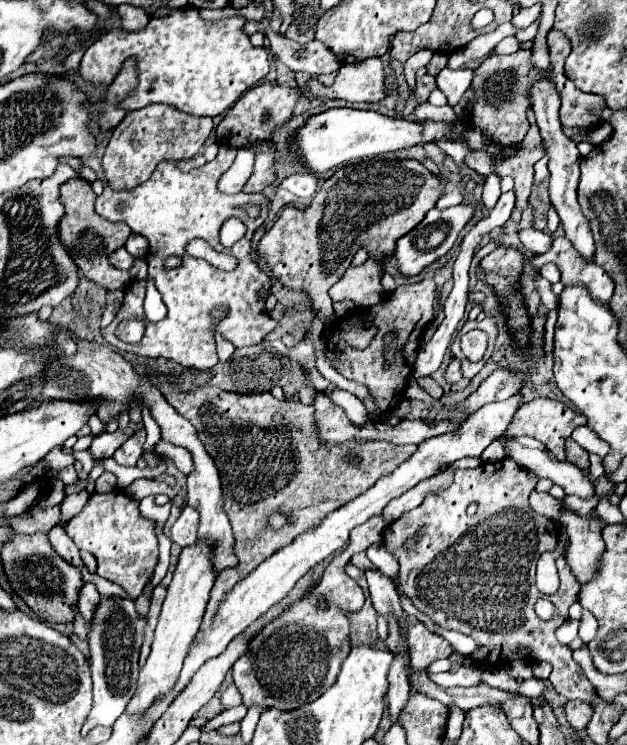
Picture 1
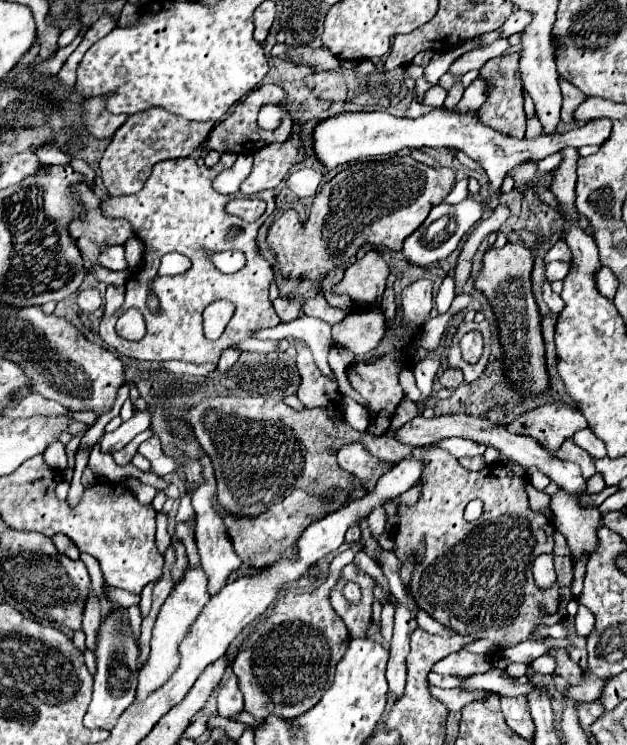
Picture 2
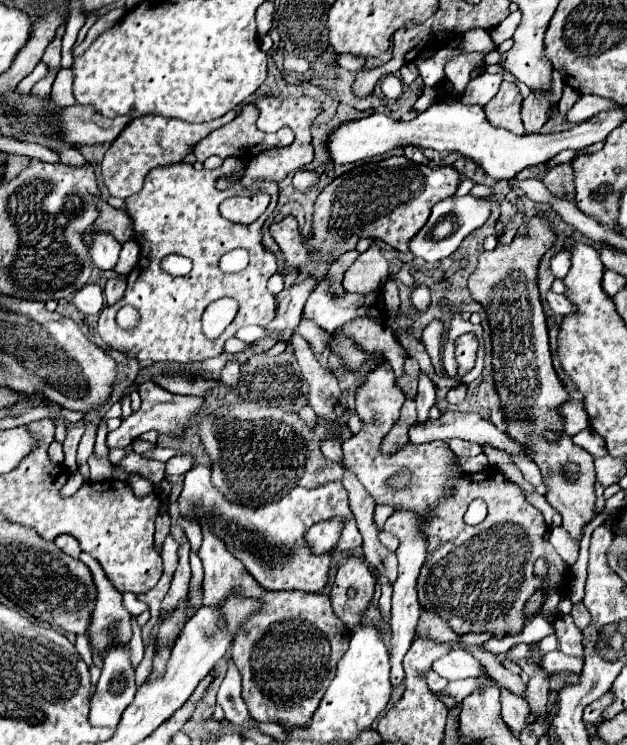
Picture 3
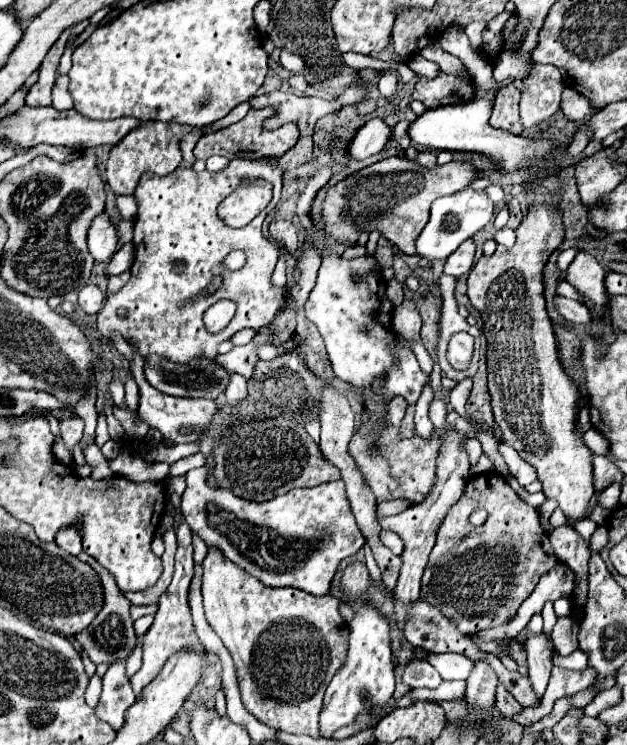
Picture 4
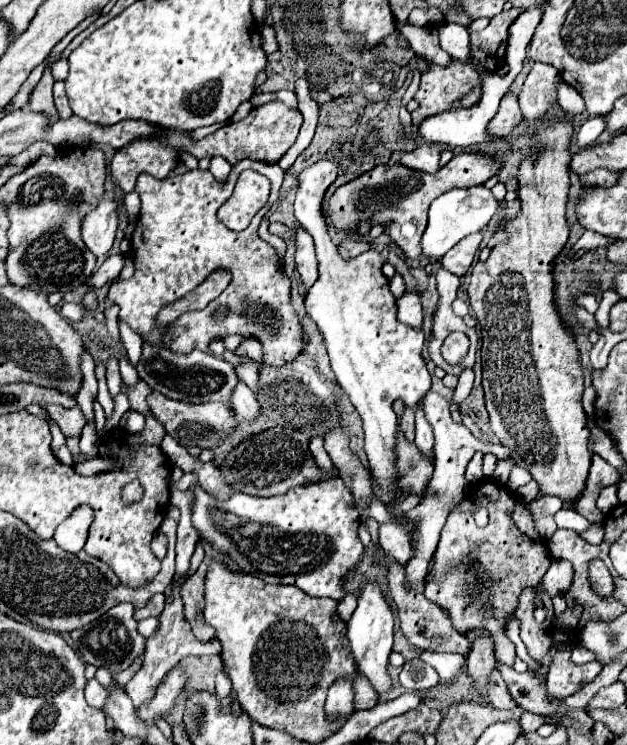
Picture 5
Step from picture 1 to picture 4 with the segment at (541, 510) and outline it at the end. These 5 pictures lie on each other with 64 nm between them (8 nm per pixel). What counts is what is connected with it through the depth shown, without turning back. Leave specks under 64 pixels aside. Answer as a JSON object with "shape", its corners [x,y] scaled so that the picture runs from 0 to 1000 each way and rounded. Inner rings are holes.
{"shape":[[[764,577],[759,579],[759,588],[769,599],[770,608],[786,620],[791,632],[801,634],[810,643],[815,642],[817,639],[810,631],[810,624],[794,607],[793,591],[783,584],[766,580]]]}

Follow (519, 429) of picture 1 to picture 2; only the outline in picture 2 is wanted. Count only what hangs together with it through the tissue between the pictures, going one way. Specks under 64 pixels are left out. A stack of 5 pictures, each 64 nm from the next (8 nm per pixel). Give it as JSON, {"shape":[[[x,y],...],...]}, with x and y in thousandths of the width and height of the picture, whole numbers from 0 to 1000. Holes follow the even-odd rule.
{"shape":[[[884,540],[829,556],[807,577],[817,583],[842,583],[868,601],[887,607],[903,588],[912,588],[915,580],[935,572],[935,561],[922,548]]]}

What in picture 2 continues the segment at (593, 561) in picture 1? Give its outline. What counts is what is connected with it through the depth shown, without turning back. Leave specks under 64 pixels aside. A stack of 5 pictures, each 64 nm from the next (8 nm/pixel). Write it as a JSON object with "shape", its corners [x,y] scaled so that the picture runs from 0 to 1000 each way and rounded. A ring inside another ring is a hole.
{"shape":[[[893,658],[880,666],[877,677],[887,693],[887,711],[900,714],[906,733],[912,738],[912,752],[922,754],[928,746],[941,746],[954,736],[954,709],[957,709],[957,685],[928,682],[919,663],[903,663]]]}

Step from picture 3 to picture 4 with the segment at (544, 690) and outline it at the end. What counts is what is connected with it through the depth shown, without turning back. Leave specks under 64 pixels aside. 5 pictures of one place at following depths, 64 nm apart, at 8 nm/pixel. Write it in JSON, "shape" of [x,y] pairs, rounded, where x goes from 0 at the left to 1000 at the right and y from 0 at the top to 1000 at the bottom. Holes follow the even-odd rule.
{"shape":[[[858,851],[858,854],[842,854],[839,864],[839,878],[842,878],[842,907],[848,915],[848,923],[858,934],[858,940],[864,940],[868,929],[871,929],[871,918],[877,910],[877,899],[880,899],[880,878],[884,870],[874,862],[871,851]]]}

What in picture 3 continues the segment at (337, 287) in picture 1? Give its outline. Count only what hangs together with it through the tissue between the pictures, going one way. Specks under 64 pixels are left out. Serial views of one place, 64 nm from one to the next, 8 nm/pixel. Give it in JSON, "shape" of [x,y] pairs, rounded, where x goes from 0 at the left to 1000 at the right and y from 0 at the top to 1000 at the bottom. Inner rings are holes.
{"shape":[[[593,328],[584,338],[571,344],[571,349],[552,365],[549,389],[587,397],[606,392],[616,376],[619,376],[619,352],[612,349],[606,333]]]}

